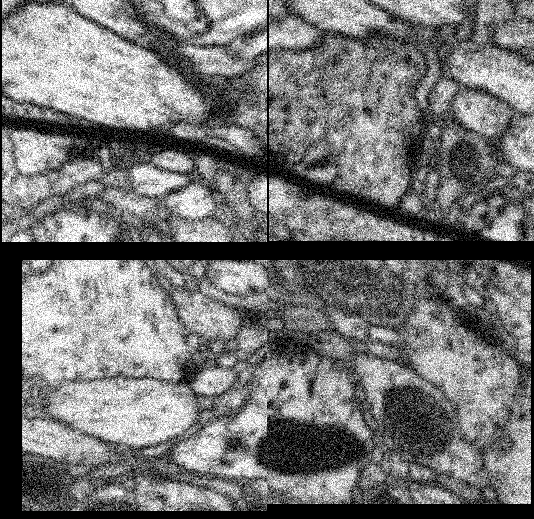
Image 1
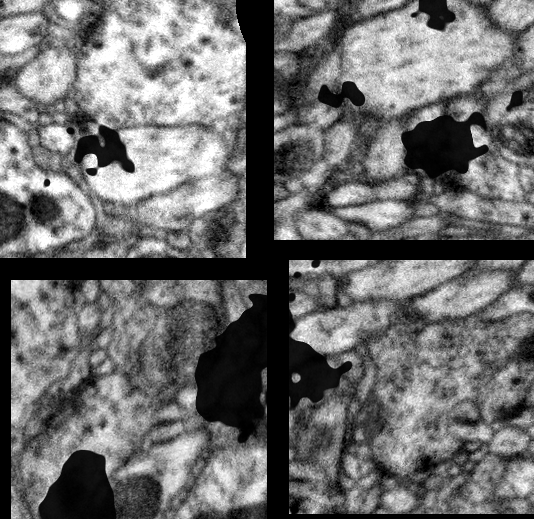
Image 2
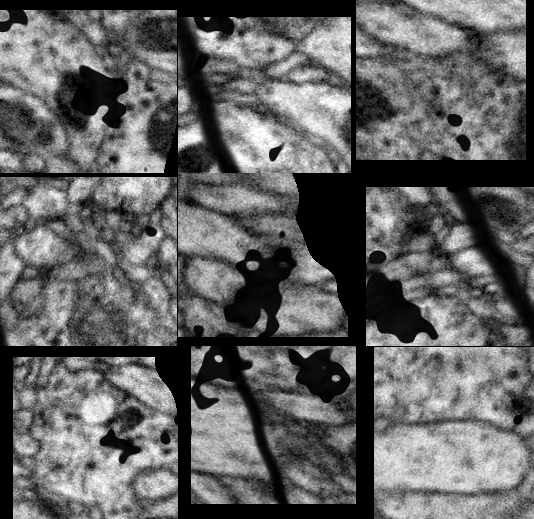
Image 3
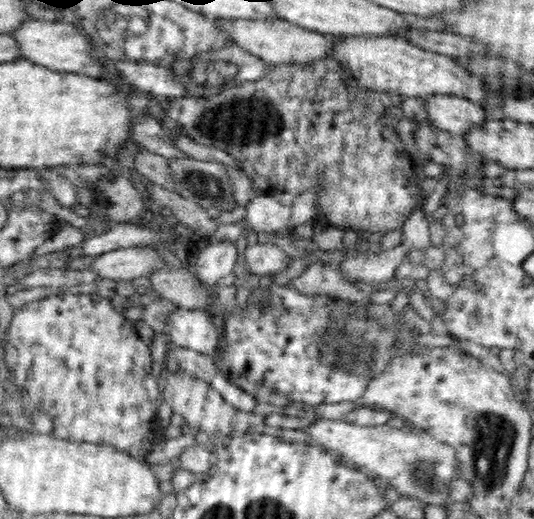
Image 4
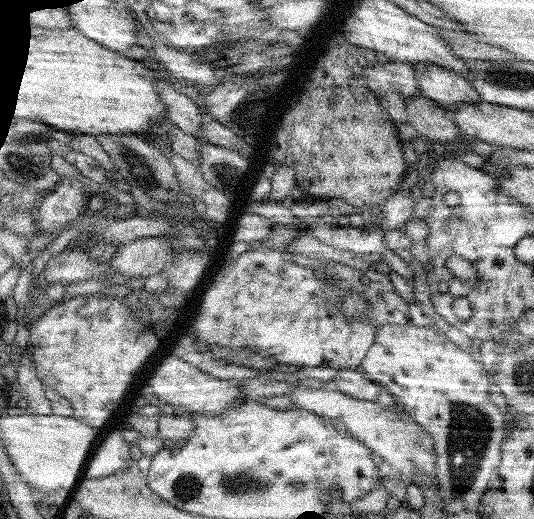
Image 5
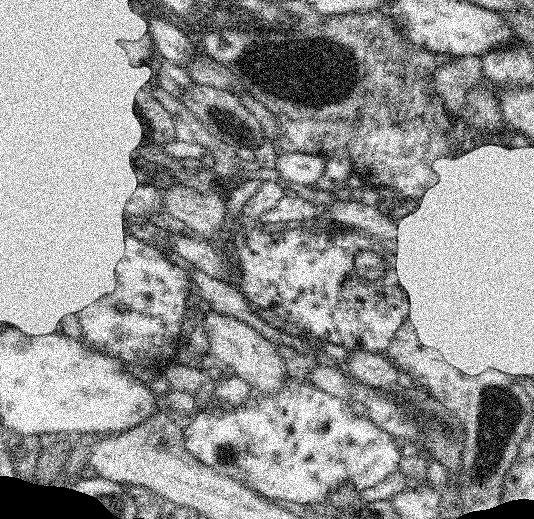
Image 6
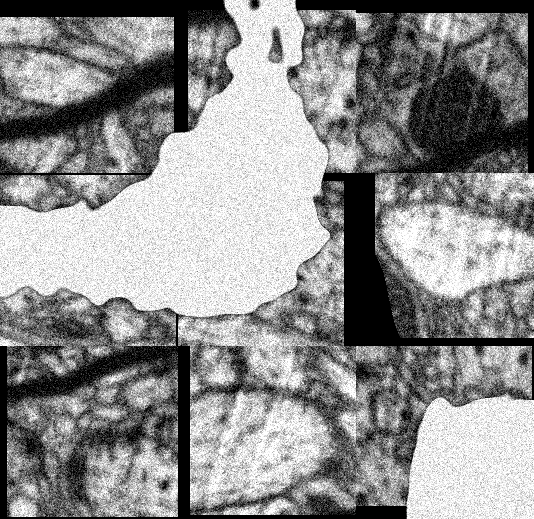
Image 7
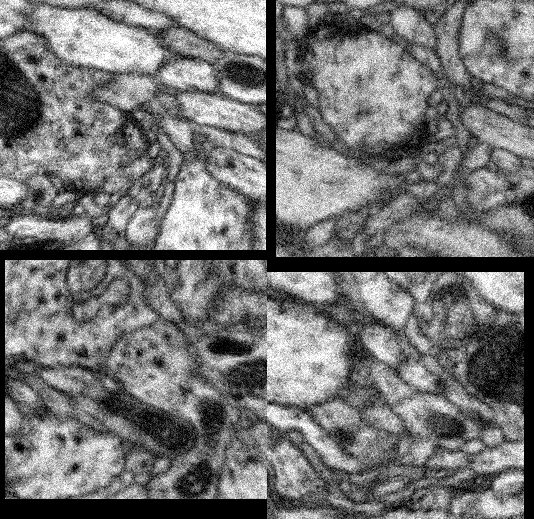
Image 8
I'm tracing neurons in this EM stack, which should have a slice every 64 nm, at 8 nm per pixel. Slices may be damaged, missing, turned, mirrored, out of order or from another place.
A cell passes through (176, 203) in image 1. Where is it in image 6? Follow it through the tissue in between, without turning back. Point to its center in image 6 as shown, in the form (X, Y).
(269, 195)

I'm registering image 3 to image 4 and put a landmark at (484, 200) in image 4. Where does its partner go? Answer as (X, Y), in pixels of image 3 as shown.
(73, 370)

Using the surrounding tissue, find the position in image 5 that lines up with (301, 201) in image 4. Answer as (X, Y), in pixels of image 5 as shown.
(286, 173)

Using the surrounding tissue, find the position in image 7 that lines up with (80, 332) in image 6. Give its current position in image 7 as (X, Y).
(469, 195)

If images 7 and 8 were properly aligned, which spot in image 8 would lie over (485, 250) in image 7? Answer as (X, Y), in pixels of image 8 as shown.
(340, 187)

